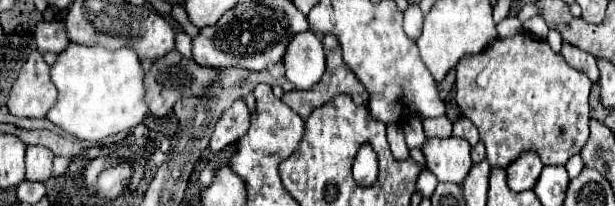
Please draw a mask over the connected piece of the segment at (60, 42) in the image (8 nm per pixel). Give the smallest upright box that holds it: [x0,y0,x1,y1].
[33,21,69,53]

